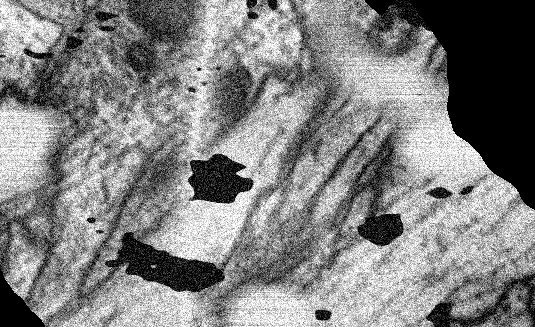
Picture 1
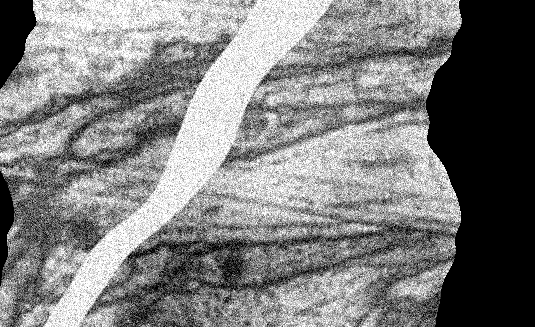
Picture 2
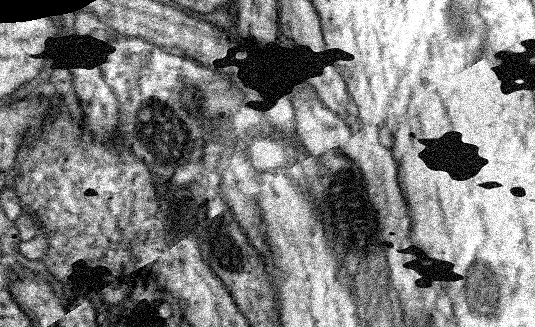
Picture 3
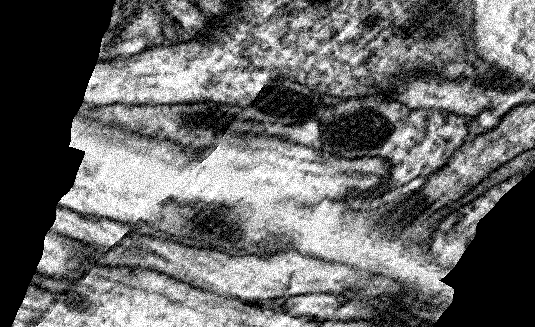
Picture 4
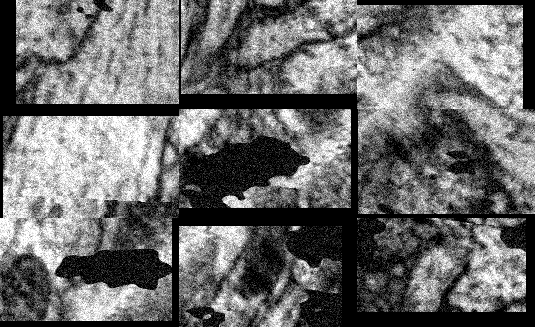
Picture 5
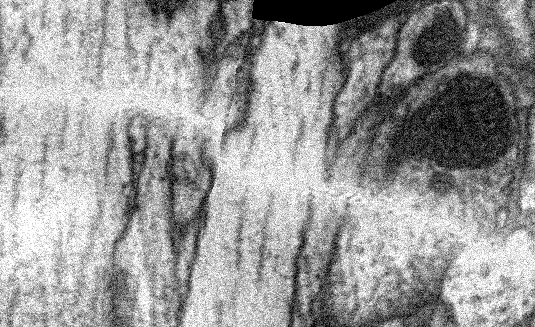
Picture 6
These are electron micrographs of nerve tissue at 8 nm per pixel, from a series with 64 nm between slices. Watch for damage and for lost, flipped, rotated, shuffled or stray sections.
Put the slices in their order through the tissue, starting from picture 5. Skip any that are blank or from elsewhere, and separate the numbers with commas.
5, 3, 4, 1, 2, 6

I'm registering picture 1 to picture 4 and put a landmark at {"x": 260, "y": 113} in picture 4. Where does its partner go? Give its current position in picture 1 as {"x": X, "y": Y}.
{"x": 172, "y": 193}

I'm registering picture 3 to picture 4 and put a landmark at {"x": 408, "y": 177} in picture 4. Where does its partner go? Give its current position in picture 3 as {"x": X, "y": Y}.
{"x": 177, "y": 61}

